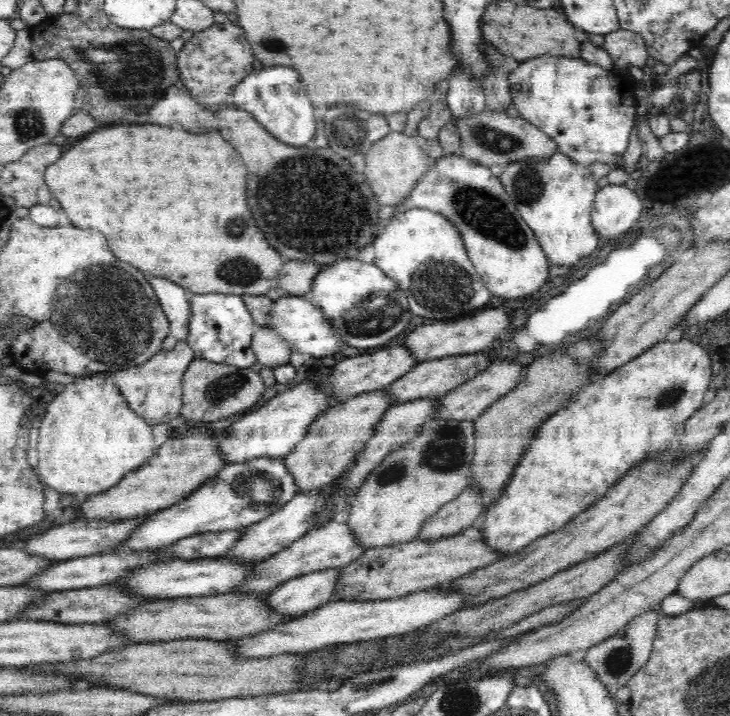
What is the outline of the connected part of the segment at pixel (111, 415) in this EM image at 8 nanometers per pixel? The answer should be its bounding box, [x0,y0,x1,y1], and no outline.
[34,374,159,496]

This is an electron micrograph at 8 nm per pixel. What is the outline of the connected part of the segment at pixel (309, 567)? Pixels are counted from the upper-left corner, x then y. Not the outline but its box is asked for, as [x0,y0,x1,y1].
[232,520,368,594]

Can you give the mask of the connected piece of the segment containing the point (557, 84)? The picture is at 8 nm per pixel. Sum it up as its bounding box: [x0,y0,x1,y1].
[508,54,638,169]

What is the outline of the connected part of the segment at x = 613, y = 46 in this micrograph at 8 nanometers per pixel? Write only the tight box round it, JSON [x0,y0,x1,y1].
[603,29,648,68]

